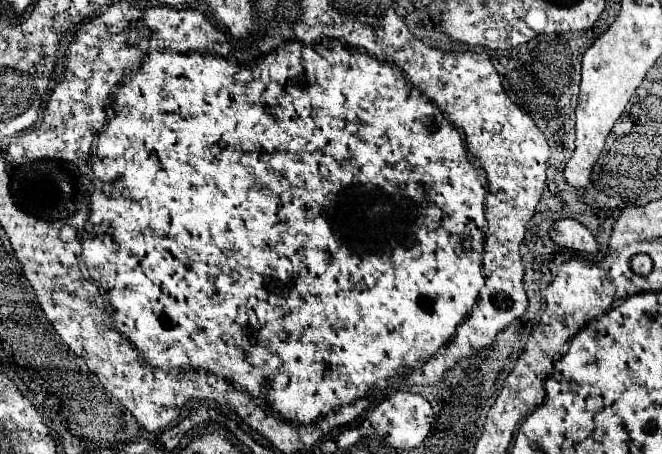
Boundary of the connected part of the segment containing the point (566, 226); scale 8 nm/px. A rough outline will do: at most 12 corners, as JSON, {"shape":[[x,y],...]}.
{"shape":[[574,219],[556,221],[552,241],[574,251],[598,253],[594,233]]}

